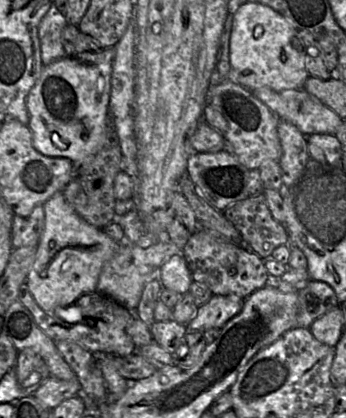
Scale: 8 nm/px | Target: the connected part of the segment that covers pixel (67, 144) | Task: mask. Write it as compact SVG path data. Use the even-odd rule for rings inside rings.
M115 46L102 49L103 62L88 64L64 56L43 66L30 90L26 105L33 147L48 157L64 157L73 163L95 152L104 140L111 92L112 61Z

